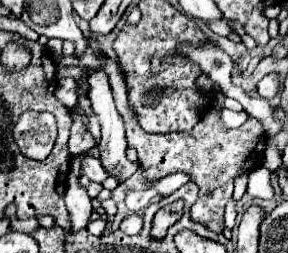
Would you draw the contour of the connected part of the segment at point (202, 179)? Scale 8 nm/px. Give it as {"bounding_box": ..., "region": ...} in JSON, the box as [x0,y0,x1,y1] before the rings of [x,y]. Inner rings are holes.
{"bounding_box":[59,47,265,232],"region":[[[88,47],[81,55],[75,52],[65,56],[61,54],[59,62],[62,67],[72,66],[72,59],[78,59],[78,65],[90,69],[101,67],[109,78],[115,106],[119,108],[119,114],[125,120],[127,128],[127,140],[129,146],[137,150],[139,154],[139,164],[143,168],[143,178],[153,184],[163,176],[169,176],[173,172],[185,172],[197,186],[199,186],[199,198],[191,206],[191,220],[203,224],[205,228],[213,232],[223,232],[223,212],[227,202],[231,200],[233,194],[233,182],[237,176],[247,174],[263,164],[263,150],[265,150],[265,130],[263,126],[255,120],[249,118],[241,128],[229,130],[223,126],[219,112],[221,110],[211,110],[209,116],[205,116],[193,130],[189,132],[171,132],[171,134],[147,134],[143,128],[137,126],[135,116],[129,108],[127,92],[123,86],[123,74],[116,61],[106,58]]]}

